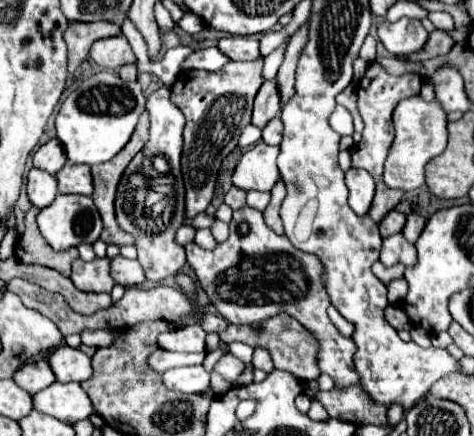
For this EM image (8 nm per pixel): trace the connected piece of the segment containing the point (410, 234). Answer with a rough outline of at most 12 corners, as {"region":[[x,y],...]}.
{"region":[[409,213],[401,233],[415,243],[425,227],[419,213]]}

